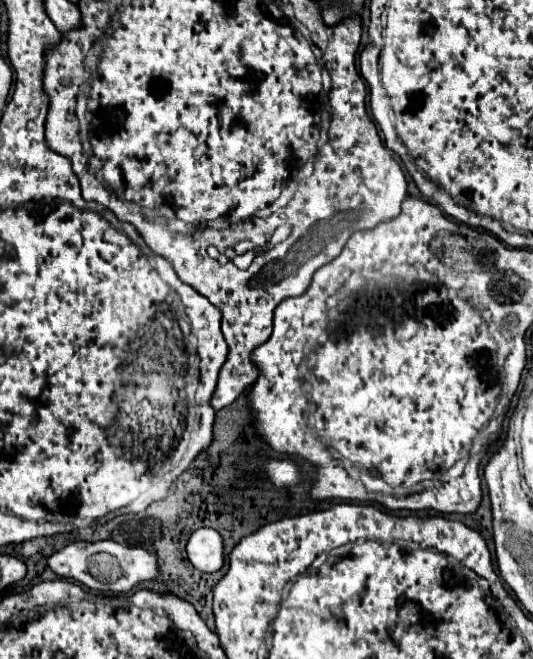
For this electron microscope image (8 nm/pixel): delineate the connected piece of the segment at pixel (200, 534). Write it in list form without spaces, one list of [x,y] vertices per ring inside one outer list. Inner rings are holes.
[[[214,528],[196,530],[186,546],[188,560],[200,572],[218,572],[224,566],[224,544],[222,536]]]

